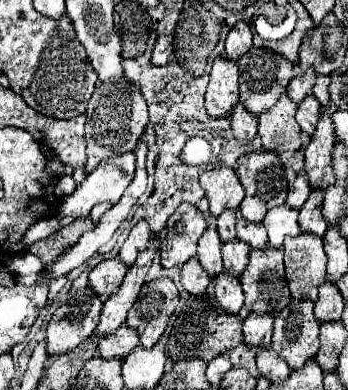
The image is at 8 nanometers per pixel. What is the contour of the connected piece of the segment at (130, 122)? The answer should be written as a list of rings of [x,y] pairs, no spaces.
[[[127,78],[121,80],[105,80],[105,84],[97,84],[87,110],[85,110],[85,138],[87,143],[87,161],[85,173],[89,174],[97,164],[117,152],[129,152],[135,148],[137,140],[141,138],[149,116],[147,116],[147,102],[141,90],[129,82]]]

